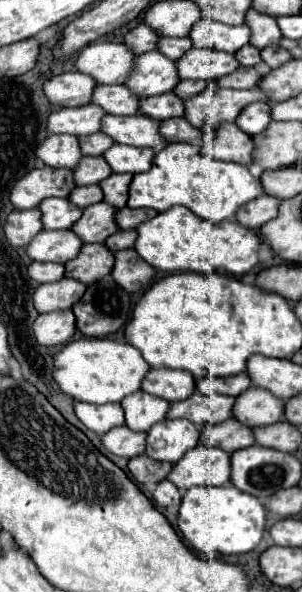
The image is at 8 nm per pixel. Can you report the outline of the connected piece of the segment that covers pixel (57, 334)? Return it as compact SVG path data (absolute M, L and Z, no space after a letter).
M71 310L39 314L39 318L33 322L35 338L43 346L67 344L73 338L75 330L77 324L75 324L75 314Z

